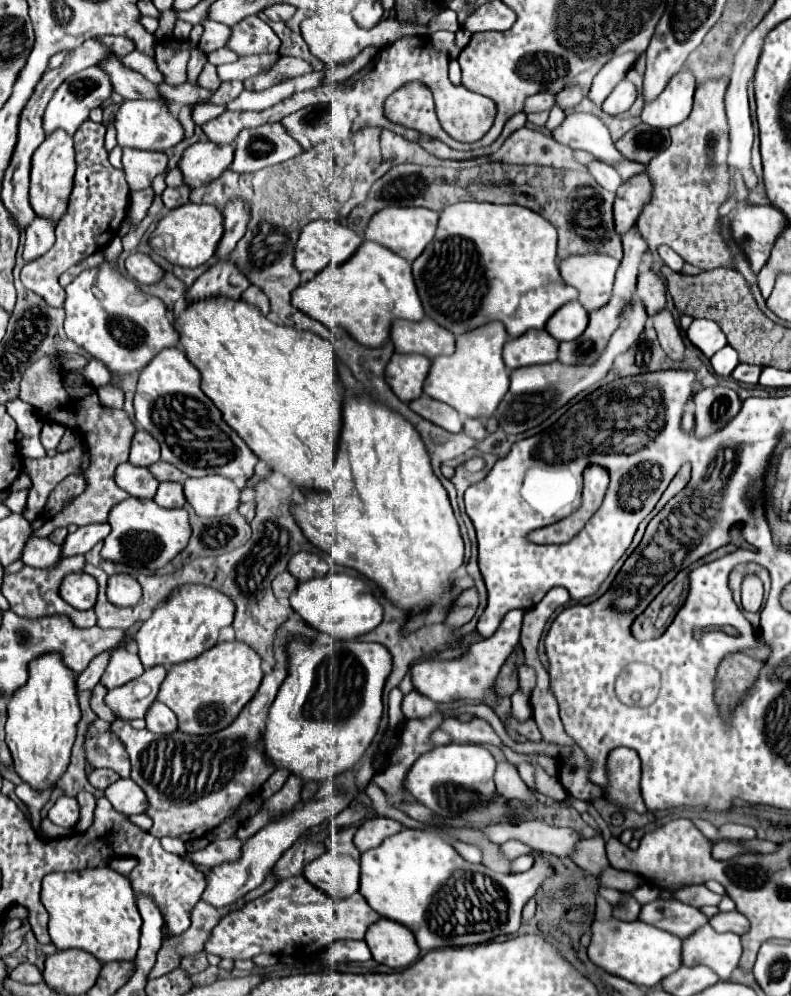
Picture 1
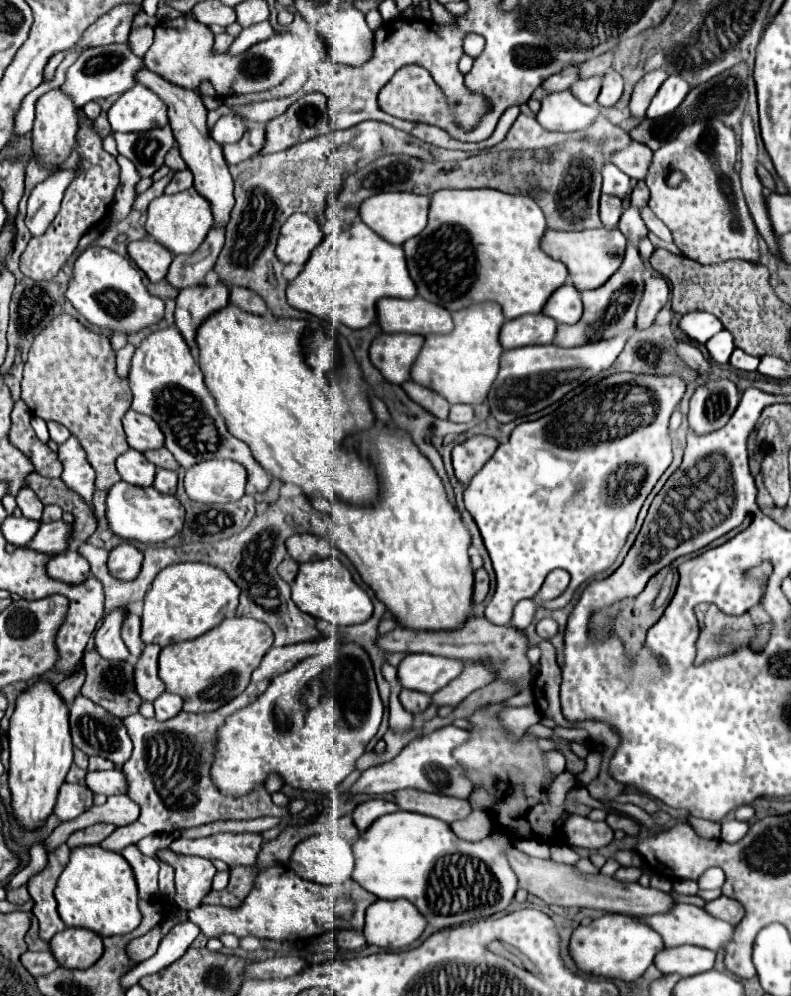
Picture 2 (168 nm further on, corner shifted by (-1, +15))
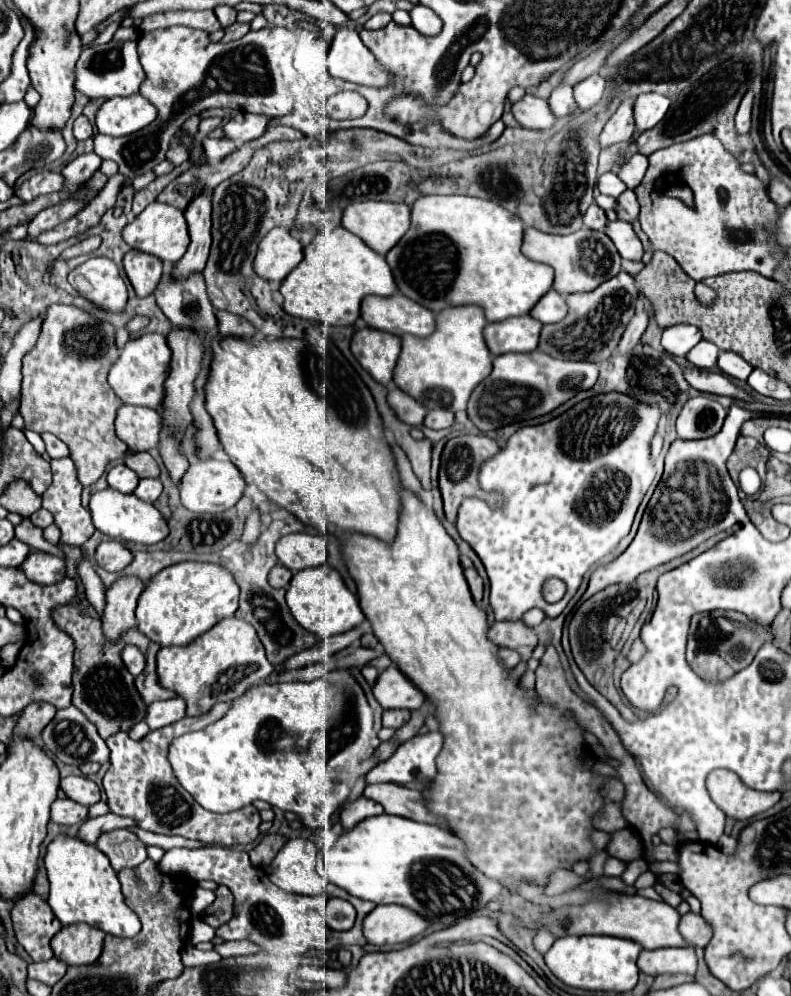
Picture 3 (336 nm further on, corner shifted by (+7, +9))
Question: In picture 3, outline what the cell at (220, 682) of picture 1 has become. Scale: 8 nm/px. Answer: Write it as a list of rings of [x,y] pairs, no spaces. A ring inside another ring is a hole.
[[[240,618],[220,620],[208,634],[188,646],[166,646],[156,656],[156,674],[166,690],[186,700],[186,716],[206,714],[216,702],[242,696],[252,684],[268,678],[274,666],[266,660],[264,646],[248,622]]]

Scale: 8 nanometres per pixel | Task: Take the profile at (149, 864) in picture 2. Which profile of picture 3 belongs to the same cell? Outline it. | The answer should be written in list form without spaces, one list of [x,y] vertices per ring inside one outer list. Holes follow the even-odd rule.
[[[112,830],[110,834],[102,834],[96,846],[110,858],[114,870],[134,868],[146,860],[146,844],[142,844],[128,830]]]

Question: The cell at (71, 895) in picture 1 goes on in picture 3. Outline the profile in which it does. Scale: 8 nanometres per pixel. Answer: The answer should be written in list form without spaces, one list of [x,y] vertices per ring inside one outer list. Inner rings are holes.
[[[58,836],[50,842],[44,864],[50,880],[48,904],[62,926],[84,922],[102,930],[104,934],[120,938],[132,938],[140,932],[140,920],[132,910],[128,910],[124,902],[116,870],[110,866],[108,858],[96,846],[76,838]]]

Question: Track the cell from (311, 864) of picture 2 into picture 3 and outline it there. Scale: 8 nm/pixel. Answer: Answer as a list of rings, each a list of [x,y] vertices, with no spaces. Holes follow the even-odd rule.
[[[292,838],[270,864],[270,880],[292,894],[316,896],[326,890],[328,878],[316,870],[318,846],[306,838]]]

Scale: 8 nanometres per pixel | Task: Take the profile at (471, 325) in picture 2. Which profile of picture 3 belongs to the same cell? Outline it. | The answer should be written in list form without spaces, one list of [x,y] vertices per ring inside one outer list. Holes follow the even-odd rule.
[[[454,306],[438,312],[436,332],[426,338],[402,336],[402,352],[394,372],[394,384],[424,404],[428,410],[466,410],[472,390],[492,372],[492,354],[484,342],[486,326],[480,306]]]

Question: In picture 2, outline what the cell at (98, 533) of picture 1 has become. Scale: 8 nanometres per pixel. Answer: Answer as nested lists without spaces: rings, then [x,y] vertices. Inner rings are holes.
[[[62,520],[50,522],[50,524],[40,524],[36,536],[28,542],[26,548],[42,552],[42,554],[58,554],[64,552],[70,544],[70,524],[64,524]]]

